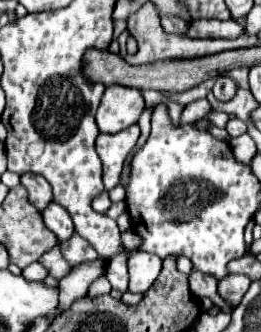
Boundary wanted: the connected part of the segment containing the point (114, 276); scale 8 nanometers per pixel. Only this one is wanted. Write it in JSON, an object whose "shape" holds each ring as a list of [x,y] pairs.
{"shape":[[[112,257],[108,261],[108,281],[114,289],[120,293],[128,291],[128,269],[126,269],[126,259],[124,257]]]}

